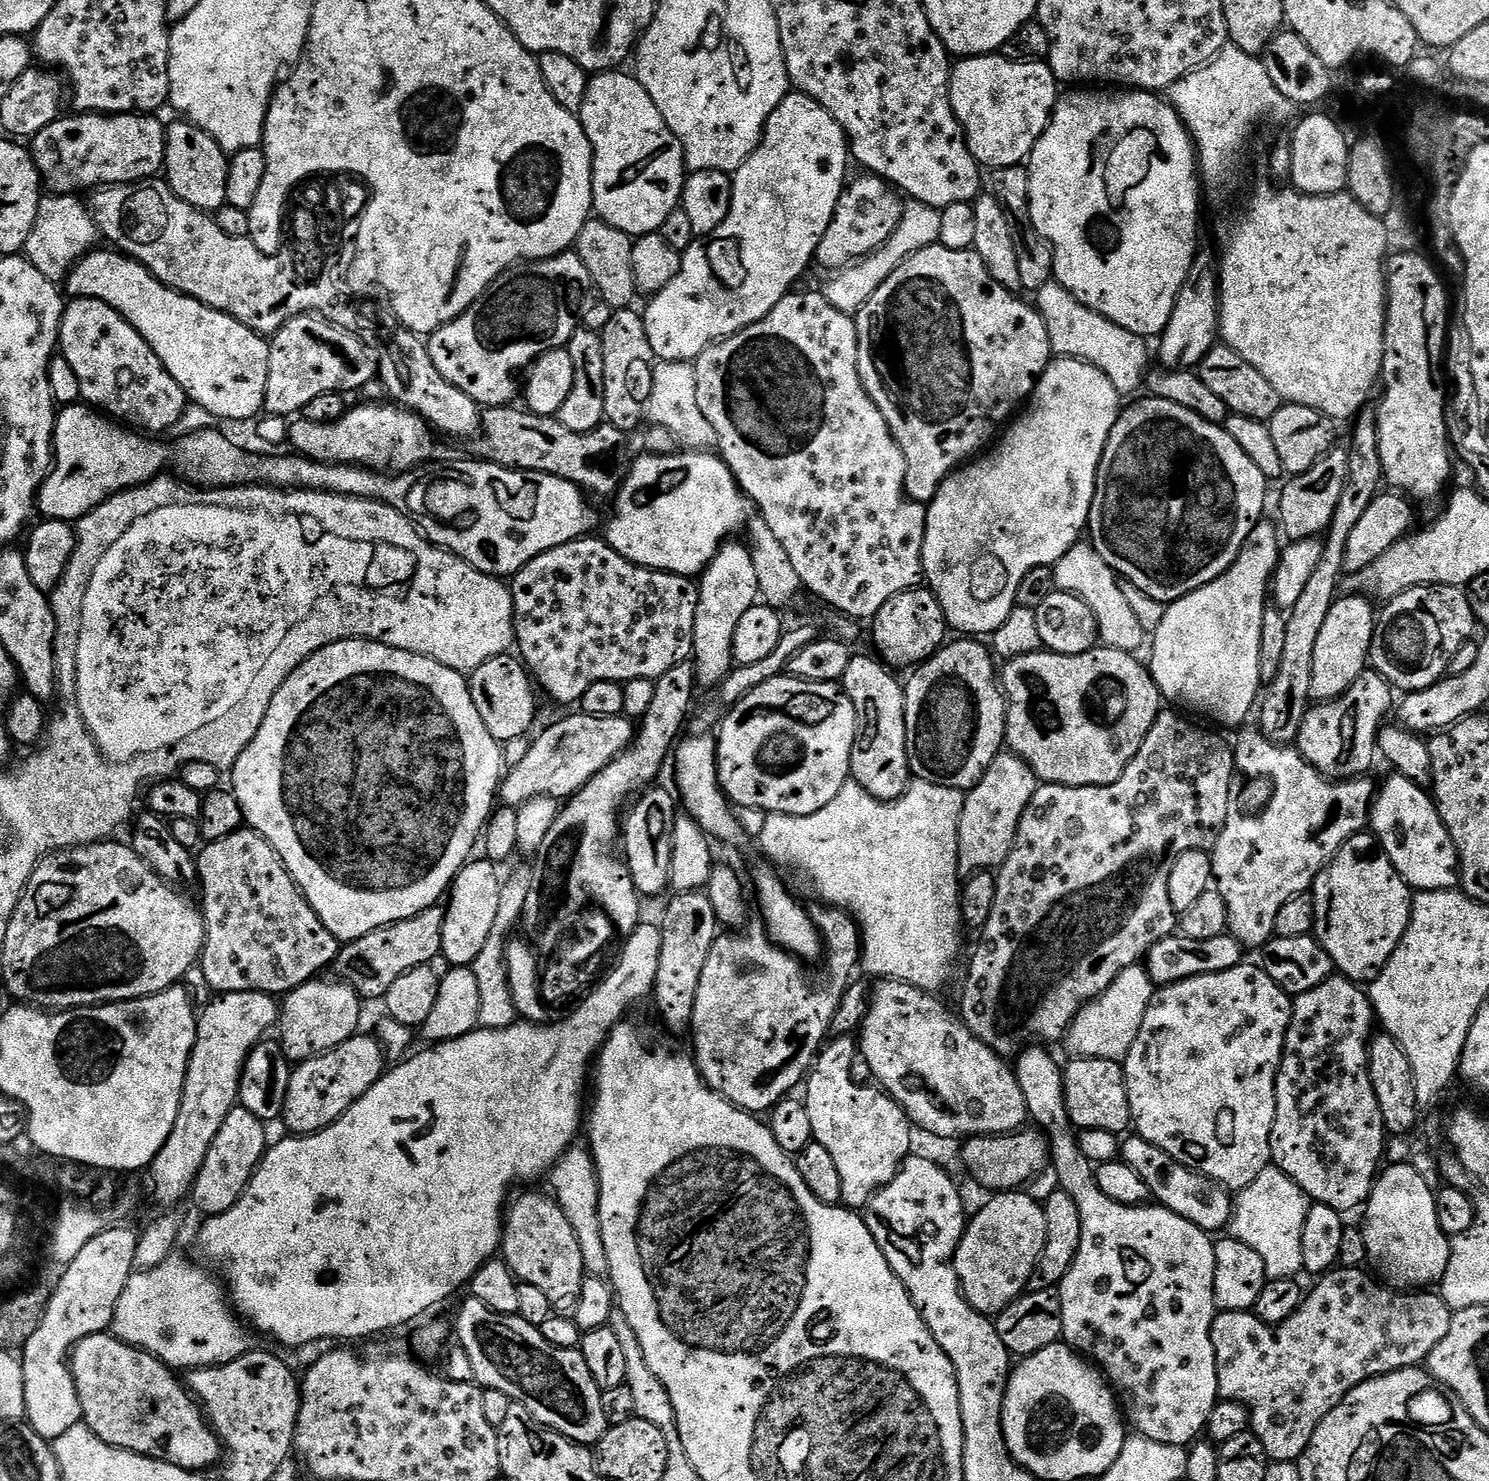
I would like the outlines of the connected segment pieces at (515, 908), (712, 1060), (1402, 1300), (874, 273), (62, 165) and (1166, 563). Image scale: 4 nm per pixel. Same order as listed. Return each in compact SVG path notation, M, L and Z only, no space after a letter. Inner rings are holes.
M531 863L520 864L507 877L503 877L498 894L498 915L494 918L494 927L490 930L490 938L486 938L486 946L474 958L470 971L474 974L476 983L476 1010L475 1019L482 1028L509 1028L517 1023L518 1013L514 994L510 986L508 973L508 946L509 937L515 928L523 921L526 897L530 894L530 885L534 882L534 868ZM508 936L508 937L507 937Z
M819 907L811 909L812 921L824 937L826 955L824 973L817 980L804 973L801 961L768 937L760 922L748 922L739 930L717 935L702 978L698 978L691 1055L705 1084L746 1112L767 1113L791 1093L791 1088L801 1087L853 979L852 967L860 963L862 931L852 913Z
M1341 1267L1323 1273L1313 1283L1317 1284L1313 1286L1312 1292L1310 1288L1310 1291L1301 1300L1298 1310L1294 1314L1290 1314L1290 1318L1286 1318L1286 1322L1281 1324L1262 1322L1252 1312L1220 1312L1213 1322L1212 1341L1214 1342L1214 1358L1216 1359L1216 1369L1218 1370L1219 1399L1233 1400L1248 1407L1250 1431L1258 1438L1258 1442L1262 1442L1269 1461L1299 1461L1300 1456L1306 1450L1306 1446L1310 1446L1310 1438L1314 1438L1314 1430L1318 1430L1322 1418L1326 1418L1326 1414L1330 1414L1330 1410L1338 1407L1346 1398L1346 1394L1350 1394L1350 1390L1354 1390L1362 1382L1373 1380L1376 1376L1390 1374L1394 1370L1415 1368L1423 1365L1434 1350L1434 1346L1438 1346L1438 1342L1442 1342L1442 1338L1446 1338L1446 1333L1450 1331L1450 1322L1454 1312L1453 1309L1448 1307L1443 1296L1432 1290L1397 1290L1390 1288L1387 1284L1377 1279L1375 1275L1369 1274L1367 1276L1366 1273L1367 1271L1358 1268Z
M909 199L904 204L904 215L900 218L900 224L896 227L896 232L884 243L883 248L879 248L877 252L873 252L870 256L865 256L863 260L853 263L851 266L837 271L836 276L829 282L825 288L822 288L822 294L830 302L830 306L834 306L838 310L849 314L855 314L860 311L860 308L866 303L874 294L874 290L878 286L882 286L882 282L886 282L886 278L890 278L890 274L894 274L894 270L900 265L903 260L909 260L911 256L918 250L923 248L930 248L937 243L940 238L941 230L941 209L931 208L929 204L923 204L914 199Z
M130 112L71 115L61 115L30 140L32 161L49 193L84 194L101 186L144 182L163 169L166 124L159 120L159 115Z
M1155 398L1147 399L1138 401L1133 408L1125 407L1116 420L1096 471L1094 502L1090 506L1086 532L1089 537L1092 535L1092 548L1116 571L1121 581L1128 583L1129 580L1142 595L1157 600L1160 606L1167 606L1181 600L1186 594L1214 582L1214 578L1218 578L1235 562L1250 530L1254 530L1254 526L1261 523L1263 516L1260 515L1264 512L1264 499L1268 496L1270 480L1262 474L1262 470L1258 470L1258 466L1254 466L1254 462L1250 462L1250 458L1246 458L1242 446L1238 446L1238 442L1234 442L1234 438L1230 438L1230 434L1221 425L1206 422L1206 418L1186 410L1186 406Z

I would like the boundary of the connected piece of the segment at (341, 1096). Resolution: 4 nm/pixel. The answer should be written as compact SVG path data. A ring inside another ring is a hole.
M364 1035L352 1036L346 1042L342 1042L342 1046L321 1056L299 1061L293 1067L290 1090L286 1090L286 1106L282 1117L282 1124L289 1128L287 1130L289 1133L297 1136L313 1136L315 1132L328 1128L342 1114L346 1114L346 1110L350 1110L350 1106L354 1106L354 1102L358 1102L358 1098L366 1094L366 1090L370 1090L379 1082L386 1071L386 1053L375 1035Z

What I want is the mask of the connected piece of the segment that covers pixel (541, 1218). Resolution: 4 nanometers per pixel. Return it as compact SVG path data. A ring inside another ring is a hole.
M524 1192L516 1201L511 1201L511 1211L504 1218L502 1259L516 1275L519 1283L538 1286L538 1290L556 1294L564 1284L563 1278L552 1272L556 1263L559 1260L579 1261L580 1249L574 1226L566 1224L566 1214L562 1214L562 1206L558 1206L556 1199L545 1192ZM512 1208L516 1212L512 1212ZM539 1272L544 1275L544 1280Z

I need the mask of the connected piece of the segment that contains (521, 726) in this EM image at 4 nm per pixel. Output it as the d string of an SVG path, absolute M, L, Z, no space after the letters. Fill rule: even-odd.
M505 654L482 662L482 666L470 674L468 689L472 691L474 706L478 706L478 714L493 738L500 741L503 736L508 736L514 740L529 735L536 720L537 689L528 669L515 655Z

